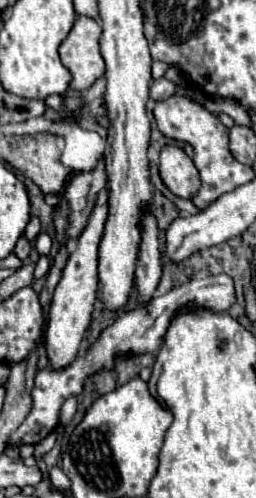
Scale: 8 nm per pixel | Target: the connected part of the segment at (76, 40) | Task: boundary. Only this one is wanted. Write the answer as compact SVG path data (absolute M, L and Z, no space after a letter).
M78 16L74 28L60 44L62 64L72 72L70 90L86 90L104 74L104 62L98 46L100 34L102 26L96 20Z

